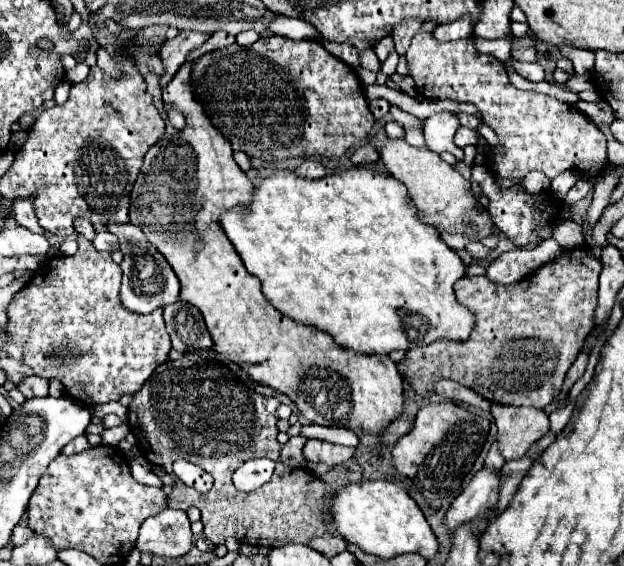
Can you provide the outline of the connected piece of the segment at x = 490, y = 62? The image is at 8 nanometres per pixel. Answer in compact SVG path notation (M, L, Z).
M416 33L412 45L406 53L410 75L416 81L416 91L428 99L456 99L468 101L478 107L482 113L482 121L496 131L500 141L504 143L504 153L494 153L490 157L490 171L502 179L522 179L528 171L542 171L550 179L566 169L576 169L580 175L600 175L608 167L606 157L606 137L604 133L574 105L566 105L554 97L536 93L536 91L520 91L508 81L508 73L504 65L492 55L480 55L472 41L458 39L448 43L438 43L432 33Z

